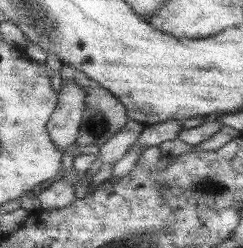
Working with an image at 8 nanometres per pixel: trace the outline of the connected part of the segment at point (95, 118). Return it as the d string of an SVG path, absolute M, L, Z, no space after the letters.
M64 65L62 77L66 81L78 83L87 92L87 107L83 120L82 132L78 139L80 145L98 145L103 147L110 139L113 139L129 123L130 112L128 107L110 89L103 87L101 83L91 79L84 71Z

